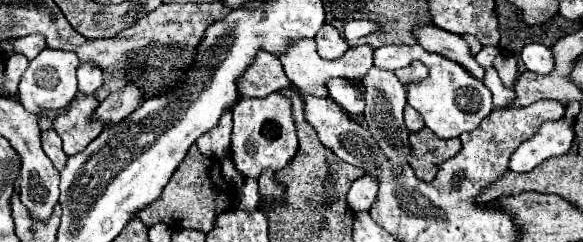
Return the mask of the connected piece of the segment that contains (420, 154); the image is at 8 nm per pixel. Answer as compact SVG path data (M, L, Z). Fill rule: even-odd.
M424 128L420 132L410 134L410 144L414 148L412 156L412 170L420 180L432 180L438 172L438 166L452 158L460 150L460 140L450 138L450 140L440 140L432 134L432 130Z

